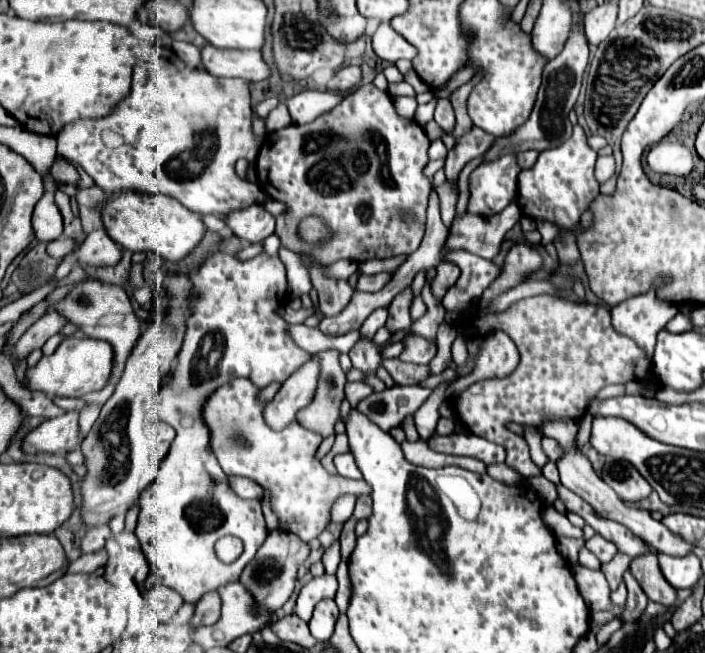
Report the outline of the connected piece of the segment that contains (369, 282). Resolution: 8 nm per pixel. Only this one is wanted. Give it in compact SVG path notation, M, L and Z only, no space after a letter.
M376 273L376 275L362 275L358 279L356 291L380 291L388 281L392 279L392 273Z

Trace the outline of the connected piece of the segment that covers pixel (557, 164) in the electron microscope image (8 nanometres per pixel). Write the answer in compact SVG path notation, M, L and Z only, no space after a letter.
M574 127L574 133L568 141L554 149L546 149L538 155L532 169L520 171L518 175L518 205L528 217L538 221L552 221L564 227L564 211L570 211L570 203L592 201L598 195L598 183L594 179L596 151L586 143L584 129Z

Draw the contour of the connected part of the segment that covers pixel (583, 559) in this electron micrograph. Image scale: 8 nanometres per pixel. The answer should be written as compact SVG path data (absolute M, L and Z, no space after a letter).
M586 547L580 549L580 553L578 553L578 561L580 561L584 567L588 567L588 569L600 569L600 561L598 561L598 557L596 557L594 553L590 553Z

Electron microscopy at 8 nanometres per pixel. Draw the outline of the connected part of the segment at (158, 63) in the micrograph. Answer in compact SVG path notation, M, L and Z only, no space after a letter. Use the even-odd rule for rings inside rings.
M156 45L148 57L140 59L140 63L134 67L130 95L116 105L108 117L76 121L74 125L68 125L56 137L56 141L58 155L78 163L108 195L120 193L122 189L136 189L150 195L162 193L178 199L190 211L212 215L228 215L230 211L270 201L270 197L256 183L242 181L234 171L234 163L242 157L248 159L248 163L254 163L260 147L260 139L252 131L248 83L238 77L212 77L204 67L188 67L170 47ZM108 133L118 135L122 141L106 141ZM202 145L204 157L182 157L182 153L192 153Z

